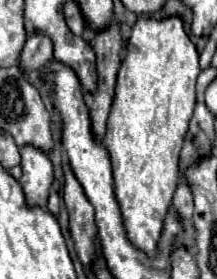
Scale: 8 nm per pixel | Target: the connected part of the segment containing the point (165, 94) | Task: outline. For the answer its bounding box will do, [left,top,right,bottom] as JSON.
[102,16,200,258]

